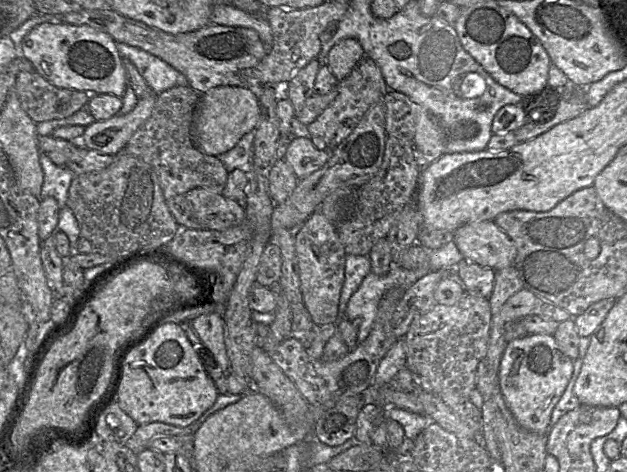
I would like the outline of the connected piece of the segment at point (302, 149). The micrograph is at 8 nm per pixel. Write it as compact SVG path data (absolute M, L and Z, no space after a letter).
M305 130L300 131L291 139L284 155L284 160L290 164L298 179L319 170L329 160L332 151L328 148L316 149Z

